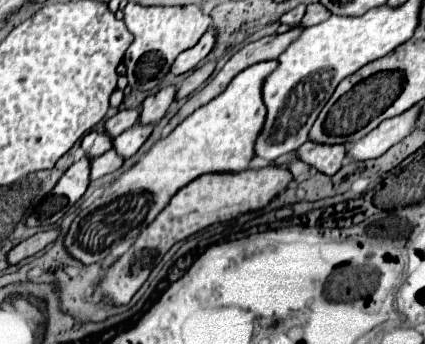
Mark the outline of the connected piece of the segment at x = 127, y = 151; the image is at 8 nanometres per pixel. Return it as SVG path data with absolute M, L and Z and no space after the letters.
M135 124L129 130L125 130L121 136L117 136L113 140L113 146L123 158L131 158L151 136L151 132L153 132L153 124Z

